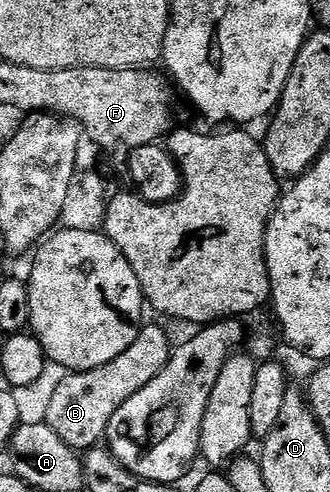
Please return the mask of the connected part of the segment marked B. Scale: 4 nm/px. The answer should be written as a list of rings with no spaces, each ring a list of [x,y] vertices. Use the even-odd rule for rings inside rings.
[[[143,324],[135,342],[106,366],[67,372],[60,387],[56,387],[52,394],[45,425],[75,451],[95,448],[105,438],[108,423],[112,423],[112,415],[116,415],[116,411],[120,411],[120,407],[124,407],[124,403],[128,403],[136,391],[144,391],[144,387],[148,387],[148,383],[160,375],[171,352],[169,335],[158,325]]]

